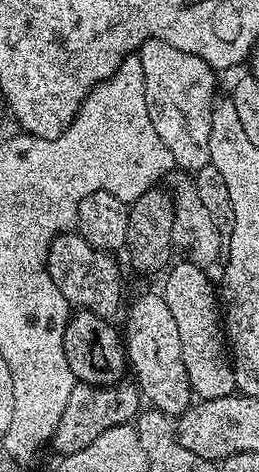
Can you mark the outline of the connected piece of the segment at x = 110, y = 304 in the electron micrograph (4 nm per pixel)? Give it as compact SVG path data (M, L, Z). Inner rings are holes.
M70 231L60 233L49 244L45 266L59 291L63 291L63 299L67 299L74 310L86 309L100 317L113 319L121 305L121 269L113 257L116 256L110 250L91 247L80 233Z

